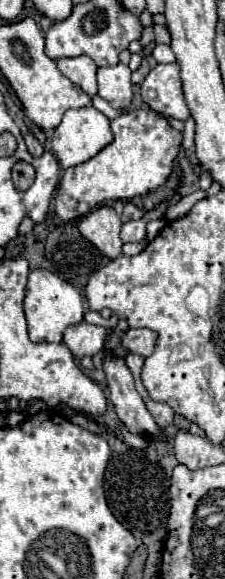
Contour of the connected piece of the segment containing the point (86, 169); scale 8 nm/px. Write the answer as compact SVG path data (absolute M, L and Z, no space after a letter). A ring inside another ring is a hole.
M151 108L127 110L111 120L111 132L115 134L113 142L107 144L97 156L63 172L55 196L55 214L63 222L79 220L107 200L131 200L135 196L147 196L169 180L173 160L181 150L183 134L173 130L163 114Z

